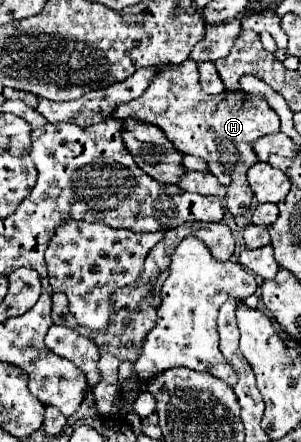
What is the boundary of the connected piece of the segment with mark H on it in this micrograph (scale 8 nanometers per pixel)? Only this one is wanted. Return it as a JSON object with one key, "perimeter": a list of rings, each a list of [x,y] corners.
{"perimeter":[[[192,60],[162,66],[158,70],[158,76],[150,80],[146,92],[140,98],[134,98],[134,102],[118,106],[112,118],[134,118],[138,122],[154,124],[166,134],[176,150],[206,158],[208,170],[228,188],[228,196],[224,198],[224,202],[234,216],[246,214],[254,196],[246,180],[248,168],[258,162],[252,148],[254,140],[266,134],[280,132],[280,118],[262,96],[252,96],[242,90],[226,90],[216,96],[206,94],[200,88],[198,68]]]}

